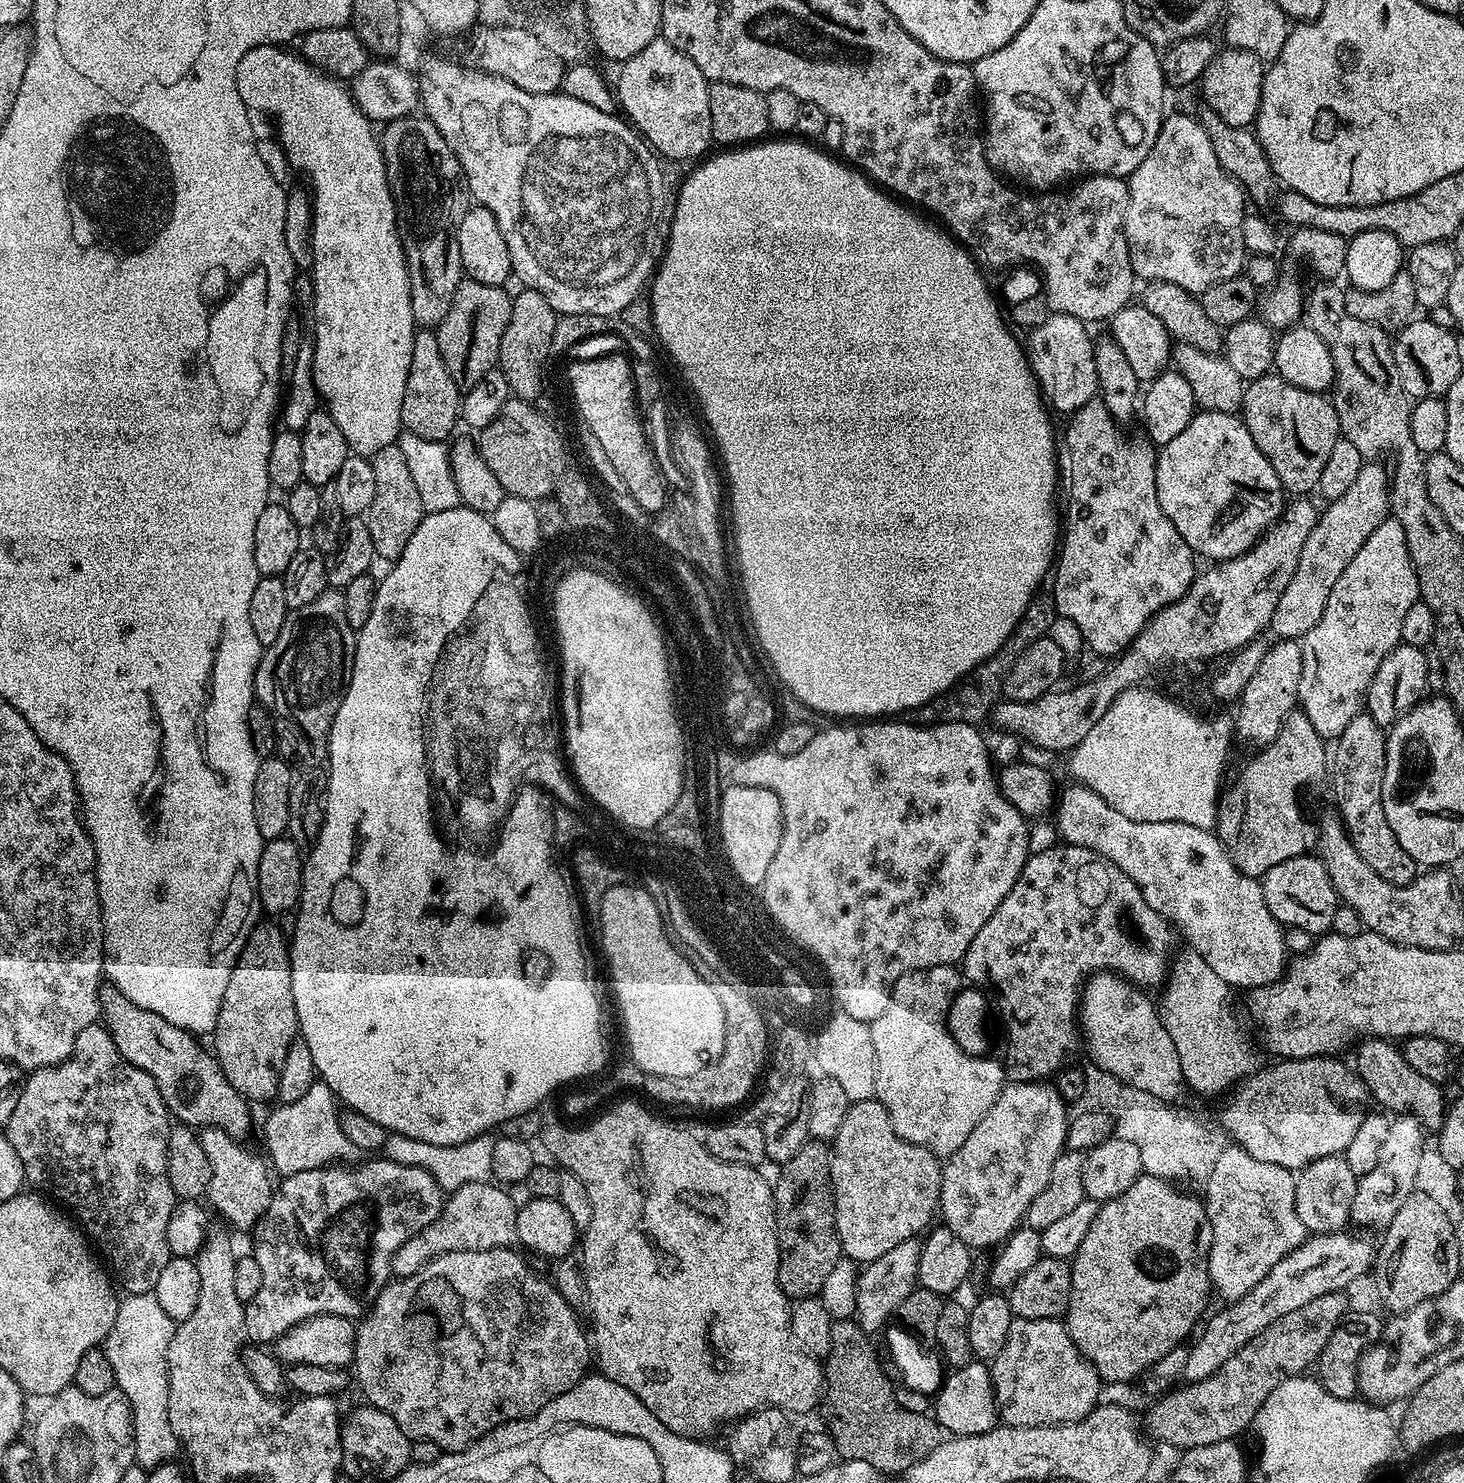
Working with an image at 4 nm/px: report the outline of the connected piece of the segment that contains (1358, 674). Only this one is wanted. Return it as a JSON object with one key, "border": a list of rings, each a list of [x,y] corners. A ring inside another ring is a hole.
{"border":[[[1395,518],[1383,520],[1378,530],[1366,538],[1366,546],[1362,546],[1362,550],[1350,558],[1350,566],[1342,570],[1338,582],[1334,582],[1334,590],[1330,590],[1322,618],[1318,618],[1314,630],[1302,638],[1304,669],[1298,704],[1304,716],[1310,718],[1310,726],[1314,726],[1314,730],[1318,730],[1325,741],[1335,741],[1342,730],[1350,726],[1350,718],[1361,715],[1368,699],[1368,687],[1378,666],[1382,666],[1382,658],[1386,658],[1386,654],[1390,654],[1390,650],[1401,643],[1402,622],[1406,622],[1410,606],[1419,600],[1420,583],[1406,546],[1406,534]]]}

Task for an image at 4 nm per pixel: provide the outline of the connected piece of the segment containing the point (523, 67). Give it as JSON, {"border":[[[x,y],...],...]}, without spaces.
{"border":[[[521,27],[491,28],[474,44],[474,51],[477,60],[475,63],[480,71],[506,78],[514,82],[514,86],[527,92],[546,94],[556,92],[563,85],[565,61],[555,56],[548,46],[543,45],[535,31]]]}

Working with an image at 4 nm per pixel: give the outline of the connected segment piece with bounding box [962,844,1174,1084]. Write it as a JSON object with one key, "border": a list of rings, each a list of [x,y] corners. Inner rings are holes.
{"border":[[[1064,844],[1054,848],[1041,848],[1033,851],[1029,855],[1023,870],[1018,874],[1018,882],[1002,898],[1002,906],[990,914],[990,922],[974,934],[974,942],[966,950],[962,961],[962,976],[969,985],[983,990],[1000,1007],[1000,1012],[1004,1015],[1004,1028],[1008,1031],[1008,1053],[1002,1056],[1002,1063],[1009,1081],[1017,1084],[1030,1084],[1033,1082],[1044,1082],[1052,1076],[1064,1064],[1064,1059],[1076,1048],[1076,1034],[1078,1038],[1078,1001],[1081,999],[1082,985],[1093,973],[1111,972],[1124,977],[1129,983],[1143,990],[1150,988],[1159,989],[1165,983],[1166,977],[1170,972],[1170,957],[1172,952],[1173,929],[1169,921],[1160,913],[1150,910],[1146,906],[1146,898],[1138,890],[1138,886],[1122,871],[1114,862],[1110,862],[1093,848],[1083,848],[1073,844]]]}

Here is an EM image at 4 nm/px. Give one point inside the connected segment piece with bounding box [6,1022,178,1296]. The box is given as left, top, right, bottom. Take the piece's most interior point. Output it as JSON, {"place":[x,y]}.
{"place":[92,1131]}

